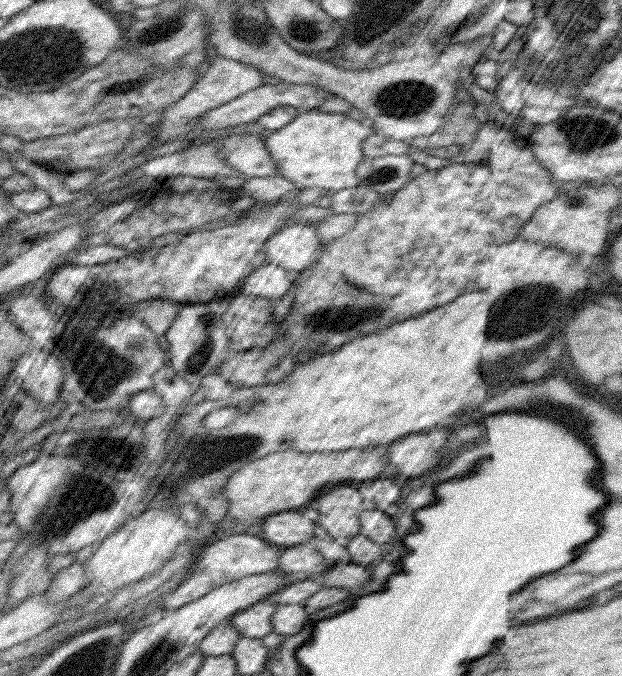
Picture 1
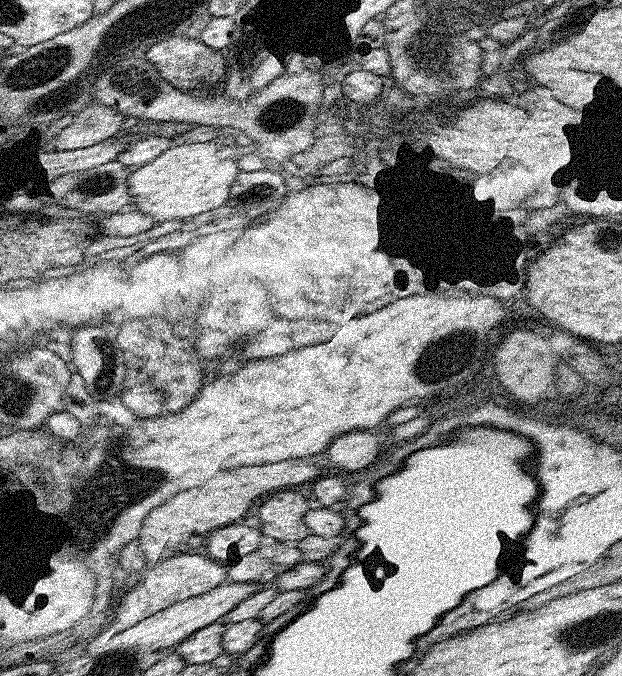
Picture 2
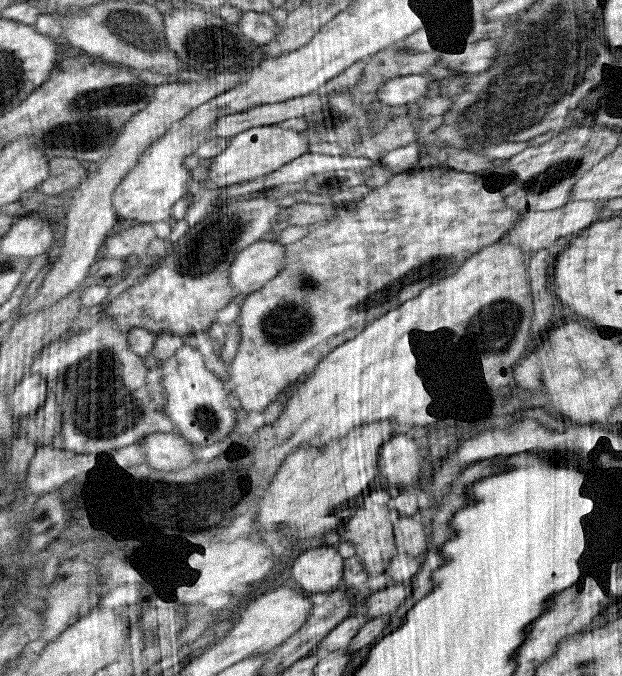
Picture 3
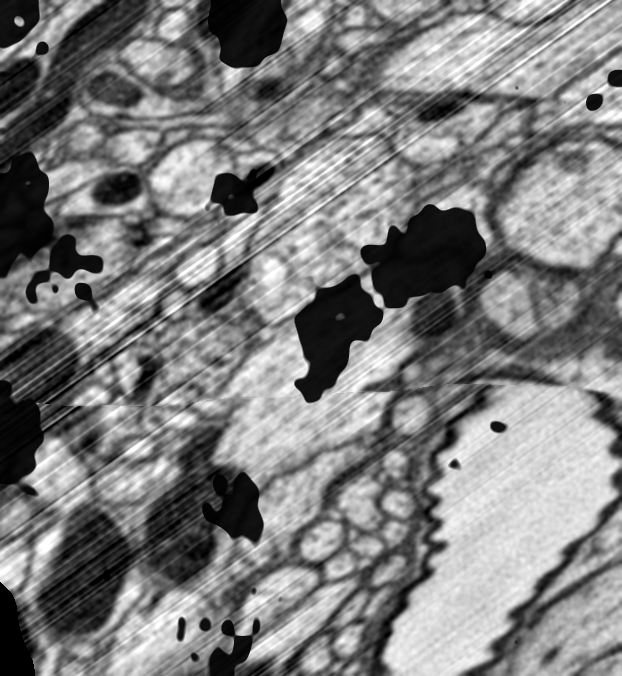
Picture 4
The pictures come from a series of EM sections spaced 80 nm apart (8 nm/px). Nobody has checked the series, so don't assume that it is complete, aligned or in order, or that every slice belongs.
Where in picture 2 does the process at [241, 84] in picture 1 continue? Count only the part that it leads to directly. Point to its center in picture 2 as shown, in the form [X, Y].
[94, 125]

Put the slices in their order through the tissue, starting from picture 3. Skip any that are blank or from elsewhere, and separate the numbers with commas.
3, 1, 2, 4

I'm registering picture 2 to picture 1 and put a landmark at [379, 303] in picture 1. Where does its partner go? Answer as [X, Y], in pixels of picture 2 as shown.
[282, 325]

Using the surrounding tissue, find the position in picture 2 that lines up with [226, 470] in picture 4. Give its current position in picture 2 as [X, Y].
[137, 473]

